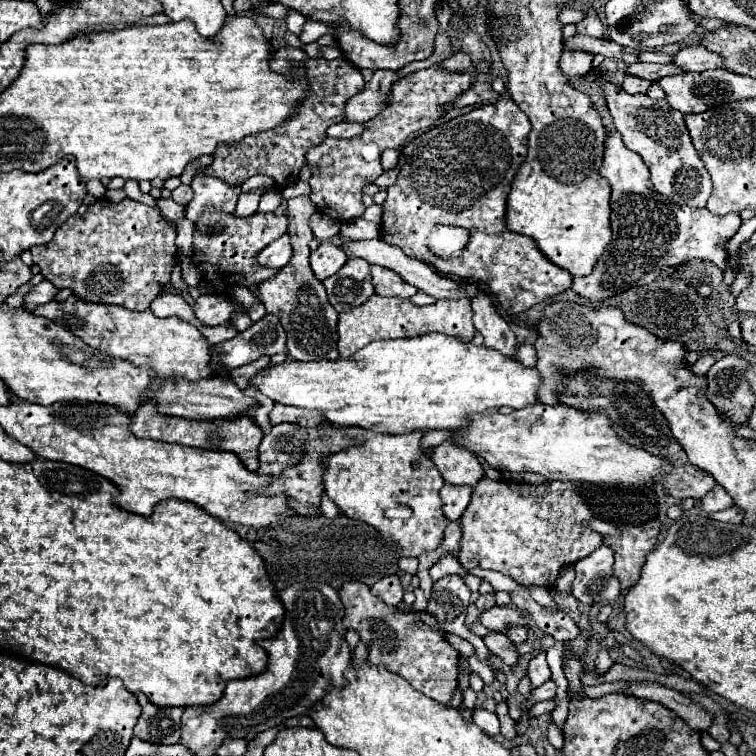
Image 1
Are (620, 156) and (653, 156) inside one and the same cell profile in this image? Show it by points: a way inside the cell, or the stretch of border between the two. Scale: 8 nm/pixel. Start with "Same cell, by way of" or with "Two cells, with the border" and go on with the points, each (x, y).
Two cells, with the border (617, 131), (622, 135), (623, 143), (631, 151), (638, 153), (643, 158), (645, 165), (649, 168), (653, 187), (668, 200), (679, 205)

